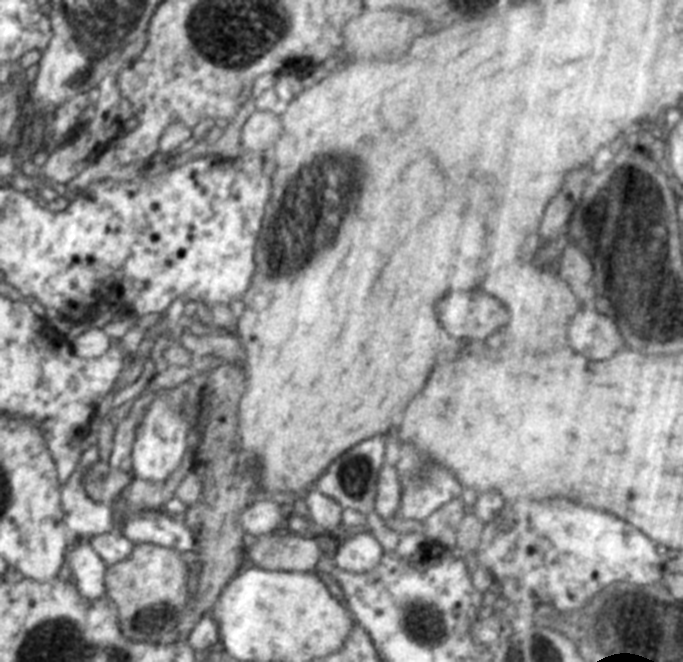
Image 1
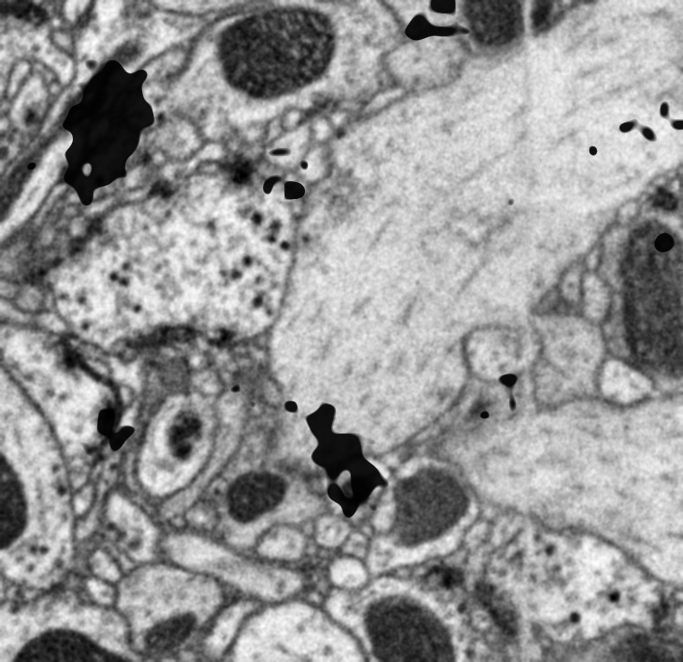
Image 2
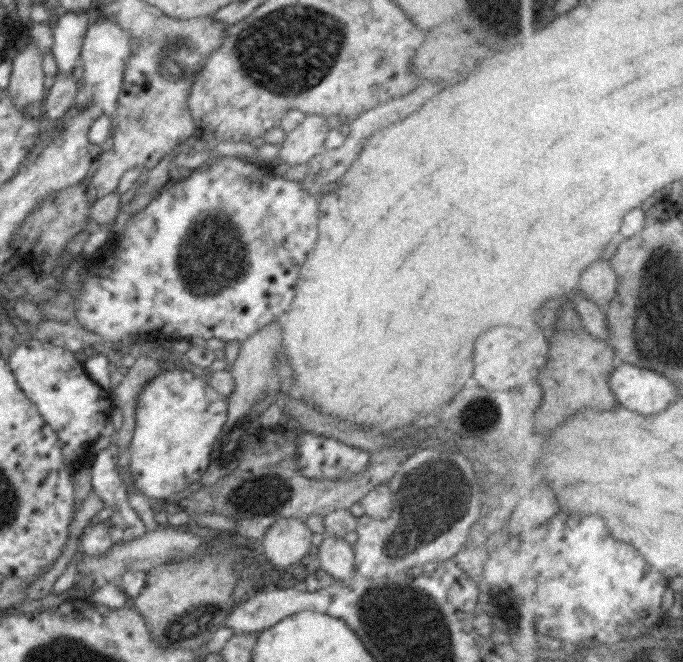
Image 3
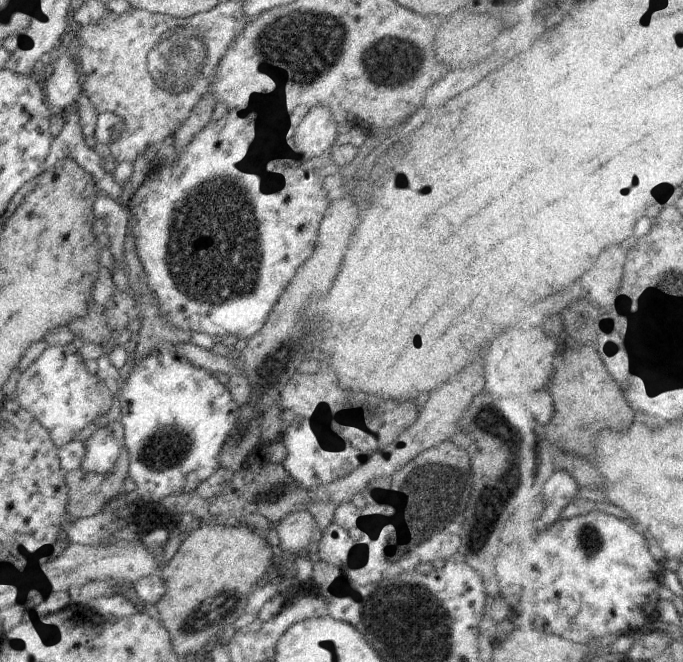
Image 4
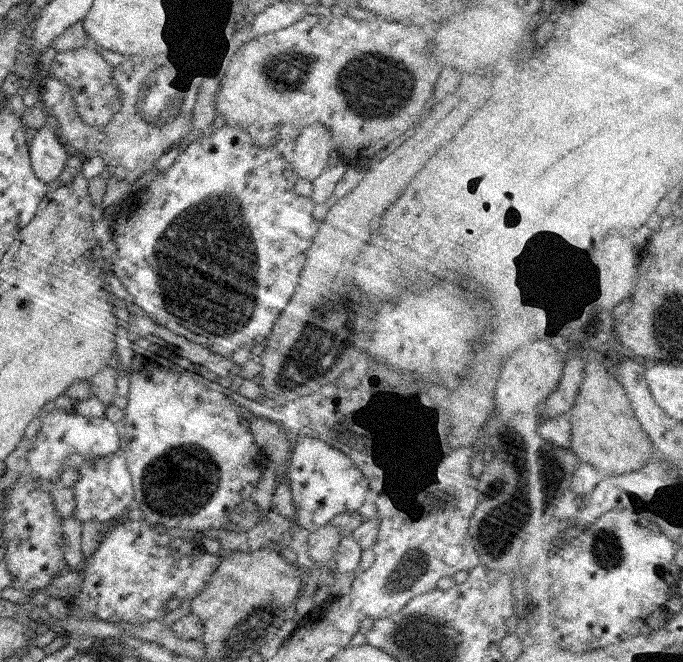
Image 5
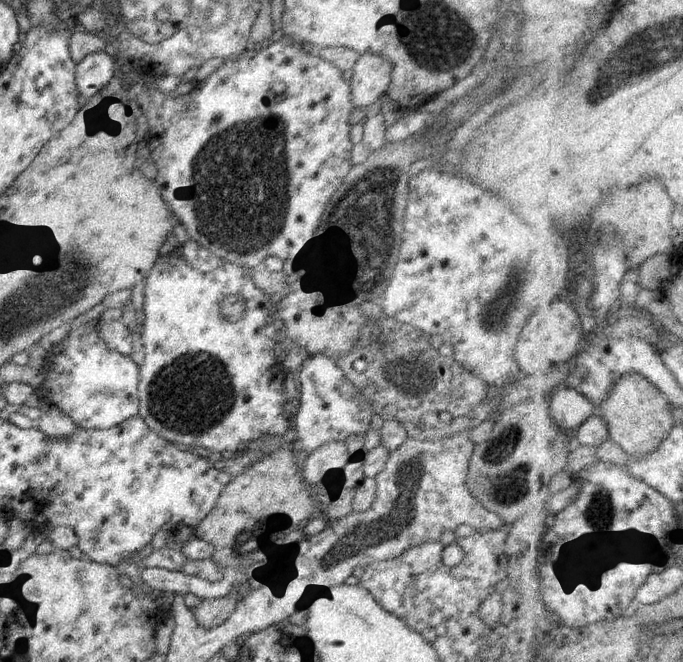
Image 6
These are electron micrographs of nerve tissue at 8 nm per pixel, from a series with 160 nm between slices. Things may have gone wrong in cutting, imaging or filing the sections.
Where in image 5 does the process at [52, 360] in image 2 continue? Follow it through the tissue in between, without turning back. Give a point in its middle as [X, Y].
[64, 432]

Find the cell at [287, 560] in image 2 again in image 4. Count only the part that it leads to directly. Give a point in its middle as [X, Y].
[296, 531]

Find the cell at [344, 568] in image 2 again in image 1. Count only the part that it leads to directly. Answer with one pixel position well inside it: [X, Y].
[359, 553]

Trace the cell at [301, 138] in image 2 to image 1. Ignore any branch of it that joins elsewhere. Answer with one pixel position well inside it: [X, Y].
[259, 134]

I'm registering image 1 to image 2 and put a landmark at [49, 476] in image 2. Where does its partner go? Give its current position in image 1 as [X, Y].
[42, 458]

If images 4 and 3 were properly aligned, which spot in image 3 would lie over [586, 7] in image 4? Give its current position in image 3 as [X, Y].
[586, 7]

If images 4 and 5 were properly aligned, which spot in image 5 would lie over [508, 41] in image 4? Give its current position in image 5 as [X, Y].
[485, 54]

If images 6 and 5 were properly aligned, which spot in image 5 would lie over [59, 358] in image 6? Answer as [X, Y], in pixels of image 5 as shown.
[51, 457]

